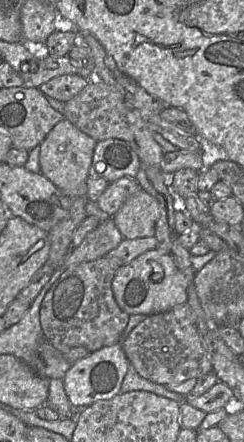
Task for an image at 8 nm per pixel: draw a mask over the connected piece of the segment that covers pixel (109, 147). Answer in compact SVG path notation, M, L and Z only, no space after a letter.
M106 139L97 141L93 153L92 164L89 169L89 176L93 178L104 178L109 183L122 177L135 178L141 161L130 145L120 139Z

